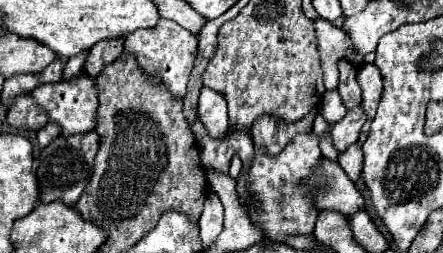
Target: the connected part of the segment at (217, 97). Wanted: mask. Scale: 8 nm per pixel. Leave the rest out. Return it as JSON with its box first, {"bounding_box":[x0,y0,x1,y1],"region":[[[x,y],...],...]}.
{"bounding_box":[198,86,228,140],"region":[[[204,86],[198,98],[198,118],[212,138],[222,140],[228,131],[228,104],[224,94]]]}

